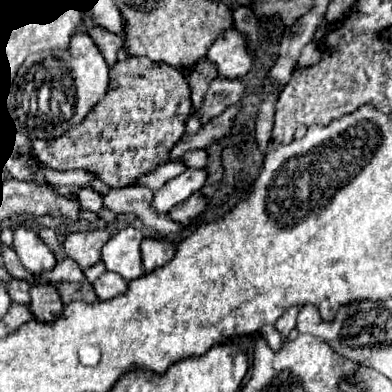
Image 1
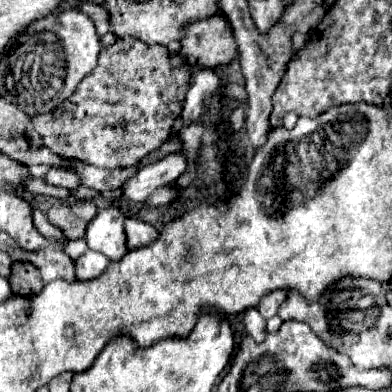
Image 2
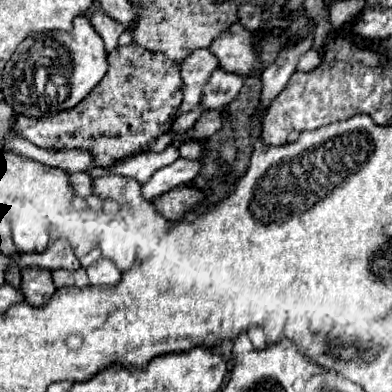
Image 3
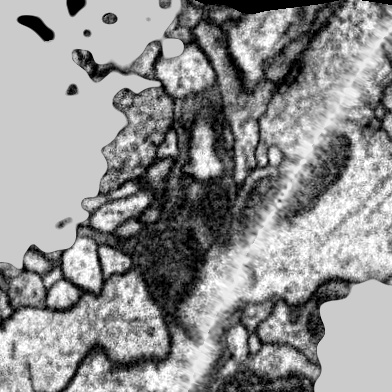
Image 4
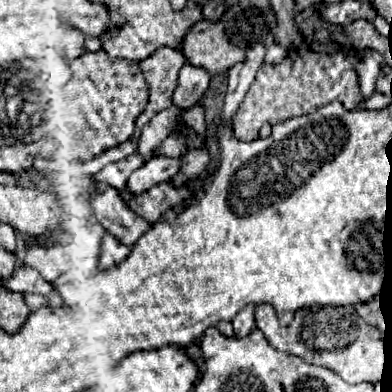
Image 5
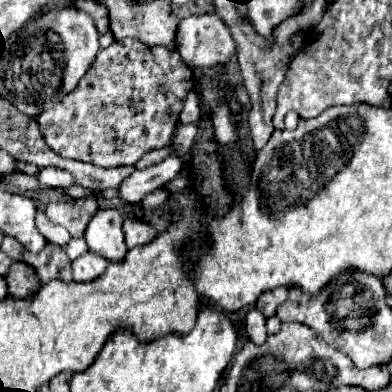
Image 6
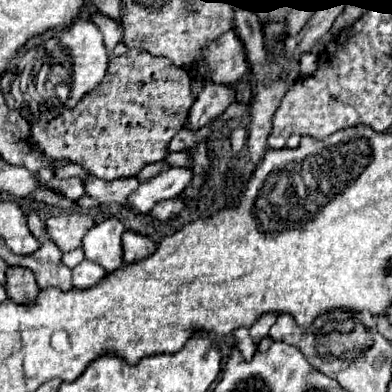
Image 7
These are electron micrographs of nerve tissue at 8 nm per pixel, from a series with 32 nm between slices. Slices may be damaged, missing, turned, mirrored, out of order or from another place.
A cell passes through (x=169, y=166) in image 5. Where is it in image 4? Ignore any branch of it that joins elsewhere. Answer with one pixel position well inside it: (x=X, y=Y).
(x=109, y=218)

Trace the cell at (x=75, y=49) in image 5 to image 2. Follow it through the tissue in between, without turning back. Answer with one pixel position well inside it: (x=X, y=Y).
(x=100, y=16)

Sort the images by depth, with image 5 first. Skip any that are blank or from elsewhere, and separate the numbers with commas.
5, 3, 1, 7, 2, 6, 4

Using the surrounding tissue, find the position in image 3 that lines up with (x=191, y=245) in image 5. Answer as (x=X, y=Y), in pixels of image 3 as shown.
(x=211, y=249)

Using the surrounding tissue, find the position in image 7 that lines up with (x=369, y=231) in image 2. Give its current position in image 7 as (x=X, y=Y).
(x=365, y=257)

